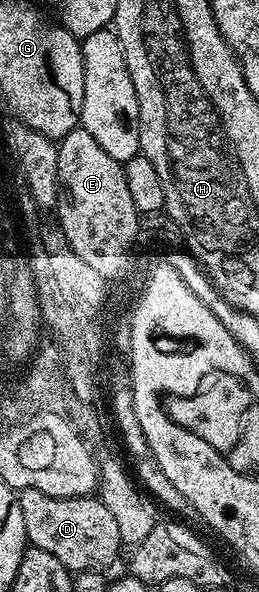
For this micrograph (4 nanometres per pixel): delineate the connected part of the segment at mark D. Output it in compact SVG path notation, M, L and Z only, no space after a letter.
M36 489L19 491L16 502L24 513L26 538L31 544L56 557L71 573L82 570L102 571L114 563L118 547L123 546L120 529L116 529L116 517L109 506L98 497L61 499L40 493Z

